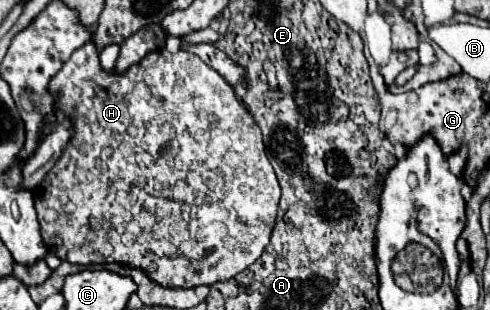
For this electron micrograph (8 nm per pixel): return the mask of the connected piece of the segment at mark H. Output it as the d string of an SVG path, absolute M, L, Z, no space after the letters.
M88 40L82 48L74 50L68 62L64 62L60 72L50 80L48 90L52 96L56 96L56 100L54 100L54 110L44 116L44 132L40 134L40 142L44 140L48 128L58 126L60 112L66 120L72 122L72 132L74 132L60 160L44 176L44 180L34 192L40 232L42 232L44 244L54 256L70 264L80 264L80 266L118 262L130 268L140 268L154 284L160 284L164 288L184 288L184 290L196 288L196 286L212 286L216 282L226 282L260 258L262 250L270 242L270 234L276 224L276 212L278 212L278 200L280 200L282 188L264 152L262 132L254 120L254 114L238 100L234 88L216 70L204 64L196 54L186 52L186 50L168 52L166 48L154 50L146 54L138 64L132 64L126 72L118 72L118 70L108 72L100 66L94 40Z

